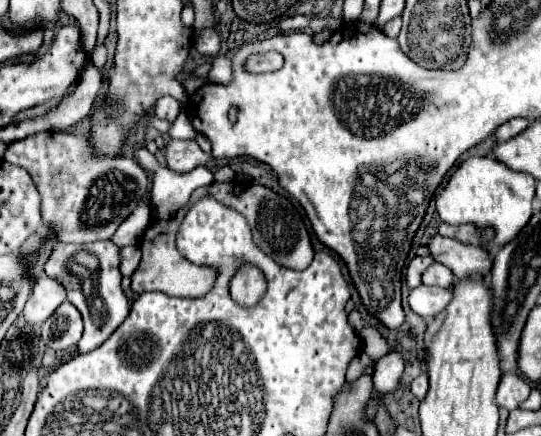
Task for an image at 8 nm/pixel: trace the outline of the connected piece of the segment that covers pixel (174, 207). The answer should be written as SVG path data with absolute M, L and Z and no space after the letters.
M144 146L135 147L135 157L144 169L155 172L151 188L151 216L155 220L169 220L189 202L193 190L209 186L213 182L213 174L205 166L177 174L160 166L155 156Z

